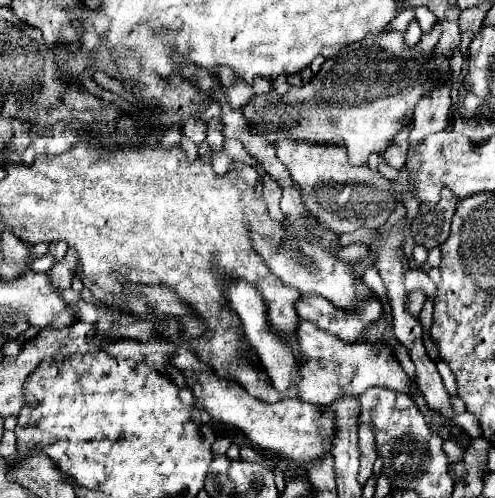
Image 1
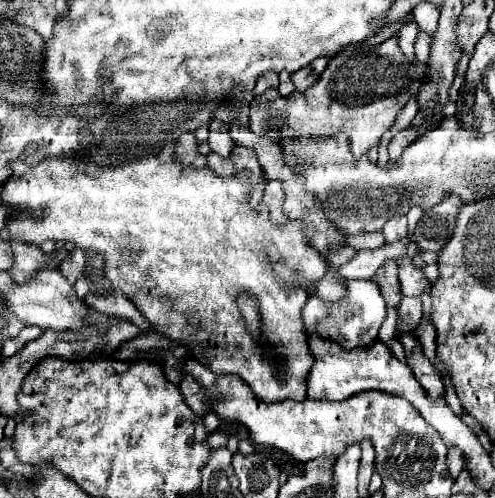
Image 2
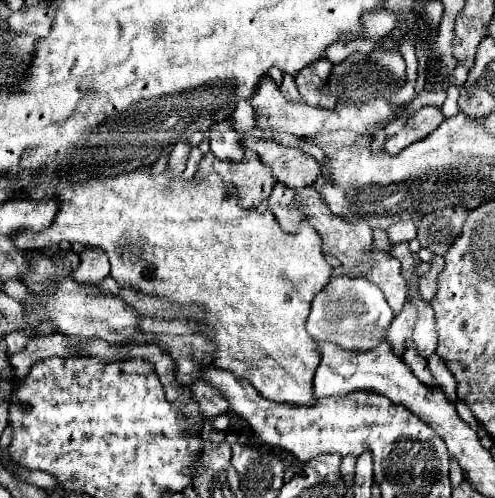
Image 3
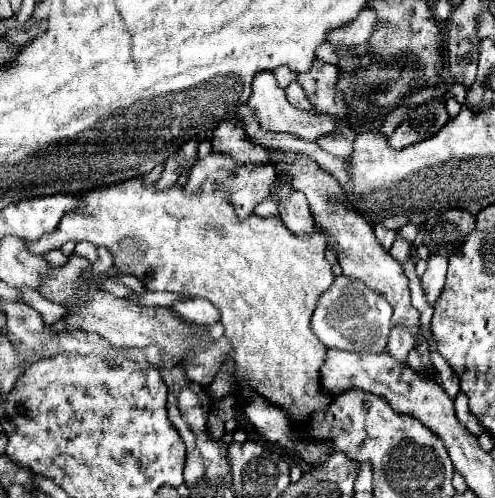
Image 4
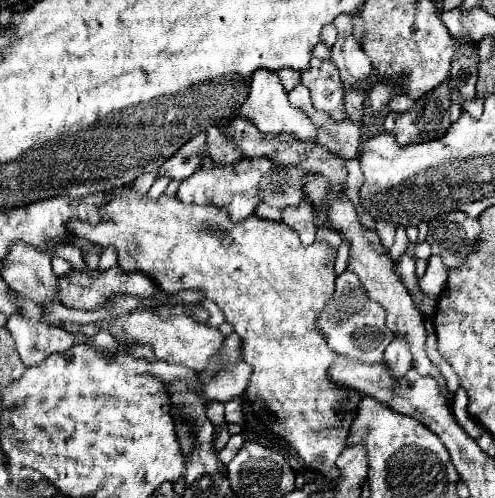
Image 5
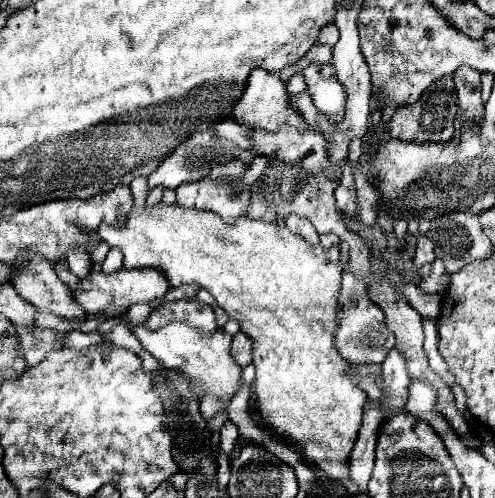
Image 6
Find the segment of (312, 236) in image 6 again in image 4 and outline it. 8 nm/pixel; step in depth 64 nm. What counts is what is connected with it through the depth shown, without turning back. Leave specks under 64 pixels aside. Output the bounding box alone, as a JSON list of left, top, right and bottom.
[278,192,314,236]

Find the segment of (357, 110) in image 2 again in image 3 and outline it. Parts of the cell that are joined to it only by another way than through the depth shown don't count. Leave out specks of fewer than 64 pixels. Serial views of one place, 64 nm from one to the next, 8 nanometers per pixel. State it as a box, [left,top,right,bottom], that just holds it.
[252,46,406,138]

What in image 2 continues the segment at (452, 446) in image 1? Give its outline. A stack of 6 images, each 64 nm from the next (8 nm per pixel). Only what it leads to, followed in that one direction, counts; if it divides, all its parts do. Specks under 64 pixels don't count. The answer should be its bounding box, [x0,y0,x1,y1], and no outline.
[447,447,465,480]

